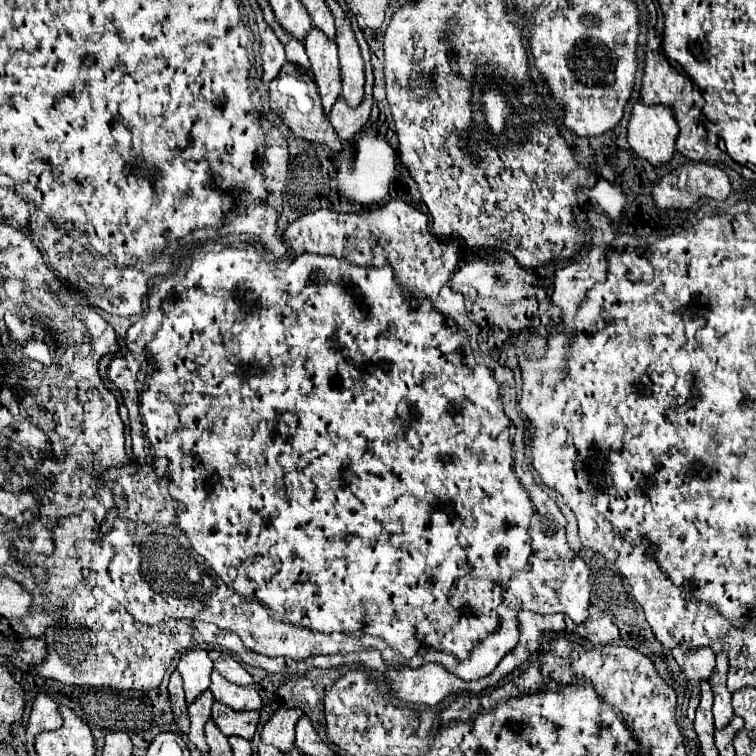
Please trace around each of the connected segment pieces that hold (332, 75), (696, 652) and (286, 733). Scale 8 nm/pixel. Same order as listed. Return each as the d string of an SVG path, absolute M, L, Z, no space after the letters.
M311 28L305 36L305 50L311 60L311 74L317 82L323 110L329 114L337 96L341 94L341 76L339 76L339 58L335 40L327 40L319 28Z
M673 648L673 658L683 668L683 674L695 682L709 680L713 668L715 668L715 652L711 648L693 648L691 652L679 648Z
M279 708L263 726L261 740L265 744L279 748L281 752L289 752L295 742L295 724L301 716L303 716L303 710L299 708Z

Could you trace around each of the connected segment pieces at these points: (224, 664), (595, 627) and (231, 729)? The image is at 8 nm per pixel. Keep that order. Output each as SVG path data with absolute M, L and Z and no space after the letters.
M211 650L209 656L211 656L213 664L215 664L215 670L219 670L229 682L239 684L239 686L251 686L253 684L251 674L231 654L219 652L219 650Z
M597 606L589 608L587 620L577 626L577 634L591 640L593 644L607 644L619 638L619 628L609 620L609 616Z
M219 702L213 704L211 718L225 736L243 736L247 740L253 740L259 724L259 712L235 712Z

